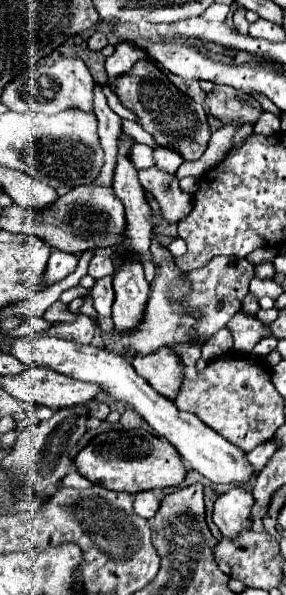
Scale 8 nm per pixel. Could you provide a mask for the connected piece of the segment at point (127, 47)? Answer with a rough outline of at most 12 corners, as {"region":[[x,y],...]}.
{"region":[[118,43],[114,55],[106,57],[108,87],[148,59],[132,43]]}

